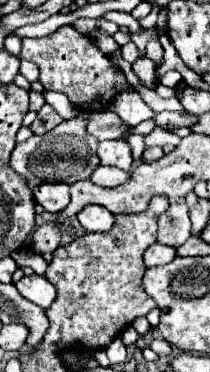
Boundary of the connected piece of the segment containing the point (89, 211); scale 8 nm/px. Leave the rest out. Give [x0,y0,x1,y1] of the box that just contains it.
[76,205,114,233]

